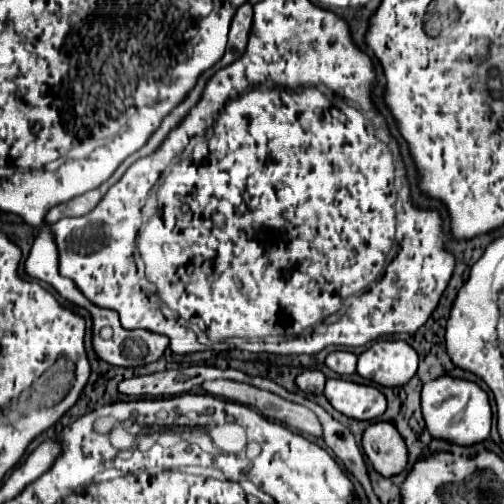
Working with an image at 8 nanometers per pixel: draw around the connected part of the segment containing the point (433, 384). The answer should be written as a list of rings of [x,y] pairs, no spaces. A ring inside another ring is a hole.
[[[438,377],[424,383],[422,387],[422,417],[428,433],[434,439],[442,439],[458,447],[470,447],[488,439],[492,409],[488,403],[488,395],[476,383],[452,377]]]

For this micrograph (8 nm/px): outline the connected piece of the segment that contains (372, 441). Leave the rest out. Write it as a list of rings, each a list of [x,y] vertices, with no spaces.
[[[378,421],[364,431],[364,453],[374,469],[384,477],[400,475],[408,463],[408,447],[394,425]]]

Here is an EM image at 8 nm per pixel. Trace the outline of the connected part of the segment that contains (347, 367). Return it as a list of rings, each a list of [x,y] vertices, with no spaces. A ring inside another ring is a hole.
[[[334,351],[326,357],[326,367],[338,375],[352,375],[356,371],[356,355],[348,351]]]

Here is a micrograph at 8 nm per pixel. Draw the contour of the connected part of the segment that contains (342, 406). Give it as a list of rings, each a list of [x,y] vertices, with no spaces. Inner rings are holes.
[[[328,379],[324,395],[338,413],[356,421],[376,421],[386,411],[386,397],[372,385]]]

